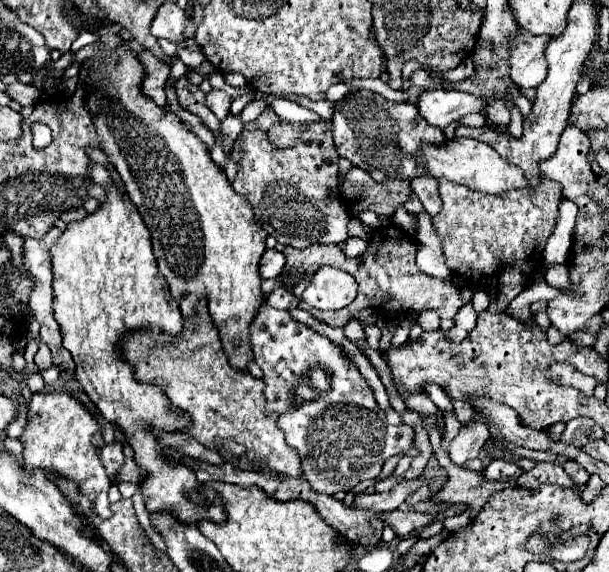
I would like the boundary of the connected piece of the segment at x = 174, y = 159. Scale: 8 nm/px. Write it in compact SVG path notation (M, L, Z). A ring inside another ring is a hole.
M118 24L98 28L96 32L100 34L104 50L88 60L94 64L94 72L86 80L86 106L94 114L98 140L126 184L128 198L138 208L146 228L152 234L152 250L158 262L158 272L166 278L172 298L180 304L182 316L194 316L198 302L206 298L210 318L218 328L228 362L234 364L236 370L246 370L252 362L250 322L264 304L258 262L266 250L264 242L268 234L256 222L248 202L232 190L226 174L220 172L220 168L210 160L204 142L196 134L188 132L168 106L156 106L140 92L144 70L136 54L128 50L122 38L118 38L118 30Z

